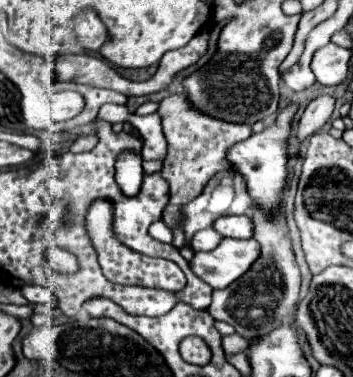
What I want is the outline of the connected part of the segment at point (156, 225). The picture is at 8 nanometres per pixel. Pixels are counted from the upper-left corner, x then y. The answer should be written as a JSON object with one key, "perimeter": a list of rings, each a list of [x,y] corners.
{"perimeter":[[[157,220],[157,222],[153,222],[151,226],[149,226],[149,234],[155,238],[155,240],[159,240],[159,242],[173,242],[173,232],[167,228],[167,224],[163,222],[163,220]]]}

